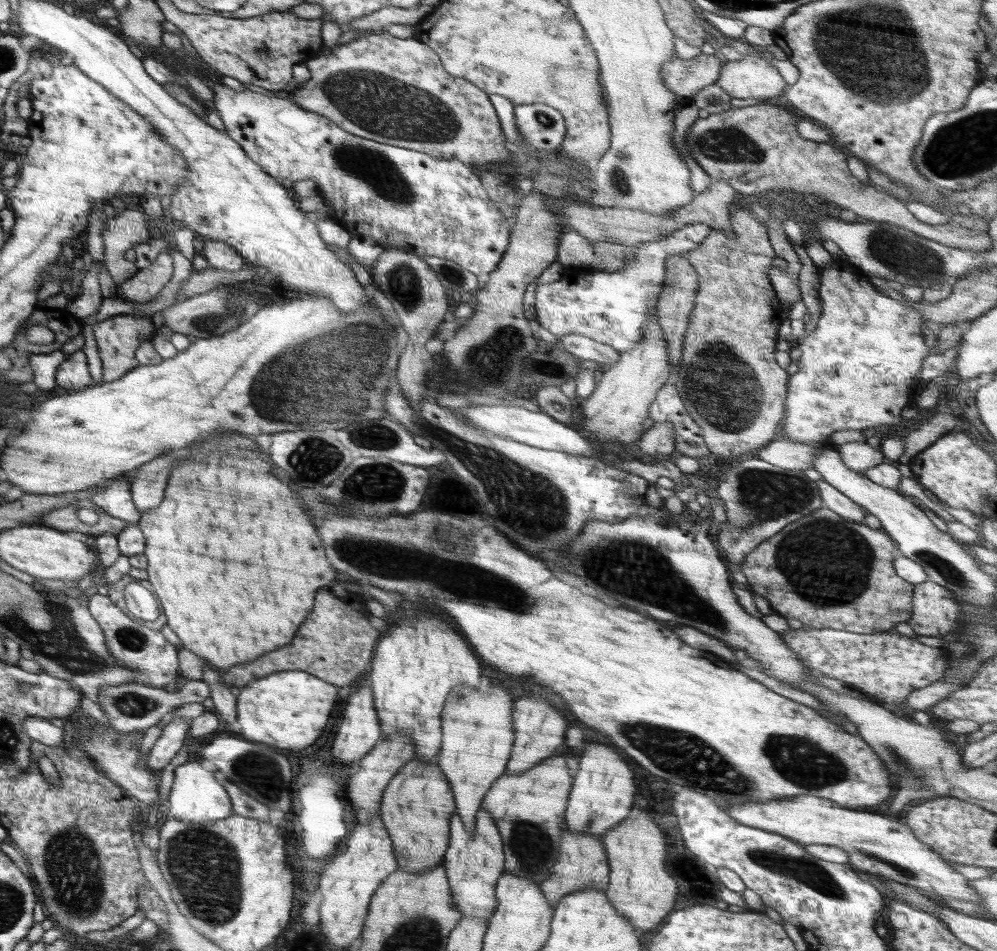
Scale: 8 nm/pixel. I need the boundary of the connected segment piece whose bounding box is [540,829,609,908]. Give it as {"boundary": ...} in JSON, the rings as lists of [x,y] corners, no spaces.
{"boundary":[[[566,829],[560,835],[558,854],[560,854],[558,861],[554,863],[550,877],[540,885],[544,897],[550,901],[552,908],[556,908],[556,903],[562,897],[574,891],[594,889],[606,892],[609,885],[609,864],[603,841],[600,838],[590,834],[586,835],[586,833],[574,833]]]}

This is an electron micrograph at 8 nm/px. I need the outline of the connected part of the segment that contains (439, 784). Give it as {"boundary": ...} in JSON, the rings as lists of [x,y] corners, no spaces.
{"boundary":[[[420,760],[408,762],[386,785],[379,808],[379,816],[392,838],[396,863],[401,870],[423,874],[444,862],[455,801],[452,787],[436,764],[424,764]]]}

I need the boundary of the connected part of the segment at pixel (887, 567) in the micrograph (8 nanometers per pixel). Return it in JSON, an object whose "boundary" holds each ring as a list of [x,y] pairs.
{"boundary":[[[823,506],[762,541],[746,555],[740,568],[751,591],[766,598],[778,615],[800,620],[804,628],[833,628],[870,634],[893,630],[898,622],[907,622],[912,616],[915,584],[896,574],[893,563],[896,557],[896,544],[882,528],[868,528]]]}

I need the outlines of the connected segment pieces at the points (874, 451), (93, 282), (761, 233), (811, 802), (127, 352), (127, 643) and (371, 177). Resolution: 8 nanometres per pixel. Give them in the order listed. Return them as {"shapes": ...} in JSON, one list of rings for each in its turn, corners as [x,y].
{"shapes":[[[[866,441],[844,443],[840,445],[839,453],[842,456],[842,462],[860,474],[864,474],[868,468],[874,468],[886,460],[880,447],[871,447]]],[[[88,271],[83,278],[81,285],[83,293],[78,296],[73,296],[67,304],[67,311],[83,320],[98,314],[103,297],[101,295],[101,287],[99,284],[98,274]]],[[[741,206],[731,210],[730,224],[734,232],[732,237],[712,229],[697,247],[686,254],[698,276],[698,291],[685,331],[682,361],[672,379],[688,414],[702,430],[701,435],[709,452],[729,462],[733,460],[732,457],[764,447],[775,439],[785,416],[787,384],[791,373],[791,369],[781,368],[774,358],[778,331],[786,316],[769,278],[777,255],[769,241],[767,229],[754,213]]],[[[814,796],[779,799],[766,803],[750,802],[725,810],[746,826],[781,834],[800,844],[838,846],[848,854],[849,864],[860,871],[880,875],[895,882],[916,887],[929,895],[980,902],[980,893],[969,886],[969,880],[954,870],[952,861],[919,841],[906,822],[896,822],[880,814],[848,810],[834,802]]],[[[116,315],[102,322],[93,324],[98,354],[103,364],[102,382],[108,383],[124,376],[129,370],[140,364],[136,359],[136,349],[145,341],[151,340],[158,330],[151,318],[134,317],[133,315]]],[[[97,592],[92,595],[88,606],[98,625],[105,631],[106,645],[110,653],[126,667],[136,669],[133,682],[162,688],[169,682],[180,684],[182,680],[178,675],[177,647],[172,646],[160,631],[152,630],[144,623],[131,619],[129,614],[118,607],[106,594]]],[[[220,82],[214,83],[214,104],[217,110],[217,114],[222,119],[226,132],[232,137],[242,149],[248,158],[260,165],[260,168],[270,176],[281,181],[284,178],[290,179],[292,182],[299,180],[310,179],[316,182],[319,195],[325,201],[326,204],[332,205],[335,208],[331,212],[330,216],[342,216],[342,220],[336,220],[341,223],[346,230],[352,235],[352,238],[362,238],[375,241],[378,246],[382,246],[384,249],[402,249],[405,251],[413,252],[417,257],[437,257],[447,259],[456,262],[462,269],[468,270],[471,274],[479,276],[481,278],[487,278],[499,266],[503,255],[506,253],[506,249],[509,245],[510,232],[510,220],[506,219],[502,214],[502,210],[497,203],[488,198],[486,190],[482,188],[480,184],[479,176],[472,173],[470,164],[460,162],[456,159],[446,159],[444,157],[434,157],[434,155],[421,153],[415,150],[408,150],[397,146],[390,146],[389,144],[382,144],[373,140],[368,140],[352,133],[346,132],[341,126],[330,121],[330,119],[316,114],[316,112],[310,112],[304,110],[304,108],[298,106],[296,103],[288,99],[283,99],[281,96],[269,97],[261,93],[256,93],[250,90],[244,90],[244,92],[236,92],[232,88]]]]}

